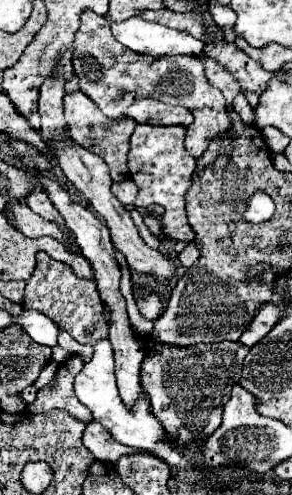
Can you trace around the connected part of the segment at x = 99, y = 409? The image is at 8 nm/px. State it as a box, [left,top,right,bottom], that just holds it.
[75,339,171,465]

